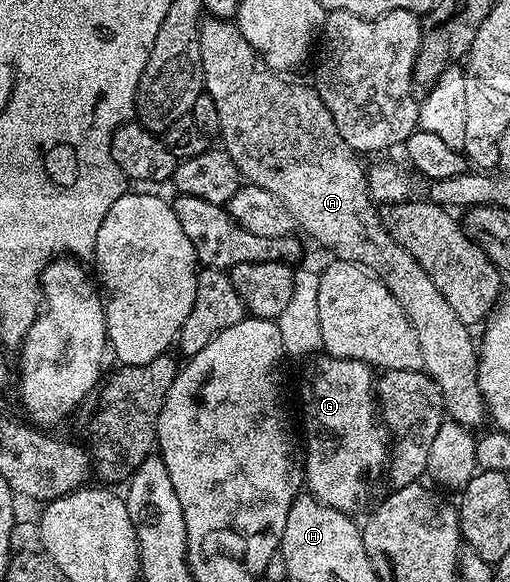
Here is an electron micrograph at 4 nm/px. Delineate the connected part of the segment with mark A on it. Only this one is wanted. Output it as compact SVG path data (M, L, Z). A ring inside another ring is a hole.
M214 18L204 19L199 25L199 41L203 86L216 104L217 114L221 114L221 144L239 168L239 175L246 183L261 186L261 190L269 190L273 198L281 198L281 206L289 210L292 221L298 227L300 224L321 247L328 248L334 259L361 264L379 277L389 294L397 298L401 310L405 310L417 334L423 359L422 371L438 386L444 413L463 427L479 430L483 420L488 419L488 411L478 385L480 349L477 347L476 337L471 337L472 329L463 324L461 318L454 313L445 300L445 294L441 294L441 290L433 286L433 278L425 274L417 258L406 252L391 237L389 230L385 230L380 209L367 188L367 173L364 166L359 165L360 157L347 145L345 138L341 138L337 122L333 122L333 114L329 114L318 92L314 87L307 85L306 88L295 80L286 80L286 75L270 68L259 57L257 50L253 50L253 46L245 42L238 23Z

